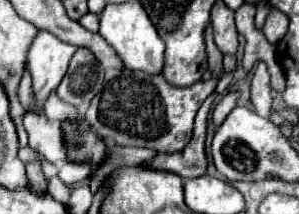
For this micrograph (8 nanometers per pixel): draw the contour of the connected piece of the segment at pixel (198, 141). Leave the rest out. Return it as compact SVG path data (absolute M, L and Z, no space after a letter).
M212 91L212 95L208 95L206 101L202 103L202 107L198 109L190 143L182 151L176 151L176 153L158 153L150 163L152 167L178 173L184 181L200 177L200 175L206 173L206 167L208 167L208 159L206 159L206 153L204 153L206 121L208 121L208 113L210 113L210 107L212 107L216 95L218 93Z

